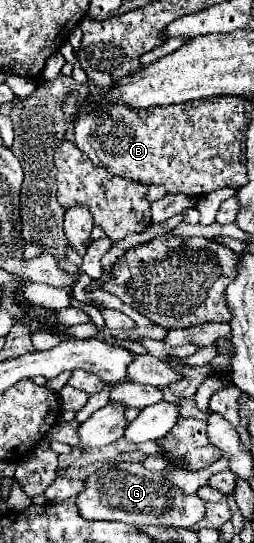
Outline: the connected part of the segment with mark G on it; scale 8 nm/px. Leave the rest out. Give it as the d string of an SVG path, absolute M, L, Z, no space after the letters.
M109 463L109 469L99 469L85 481L85 491L77 497L77 507L85 519L121 521L127 525L163 525L163 527L193 527L205 515L205 501L197 495L185 495L177 485L169 483L161 471L147 471L141 463Z

